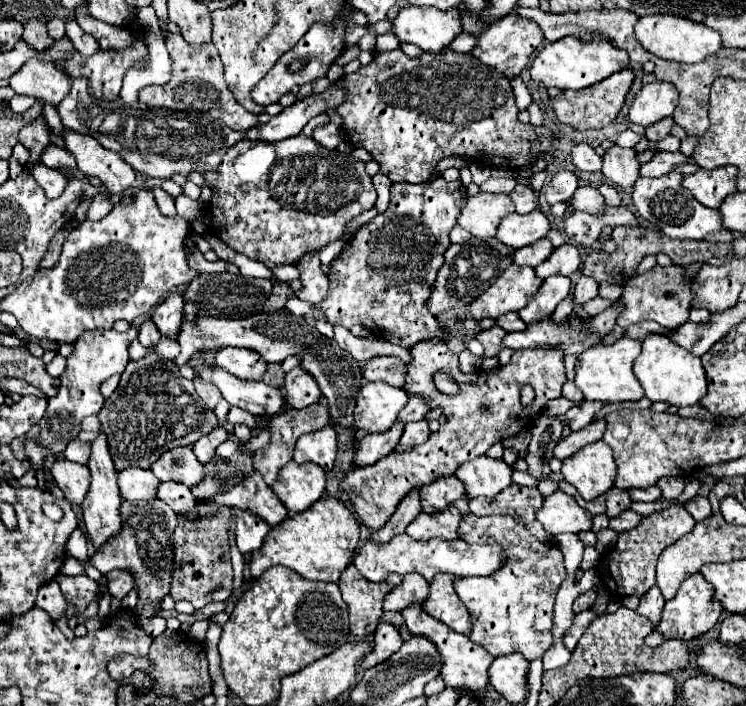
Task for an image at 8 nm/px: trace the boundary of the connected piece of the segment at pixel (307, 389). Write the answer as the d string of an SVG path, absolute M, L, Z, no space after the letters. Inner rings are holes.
M296 366L292 372L286 374L284 390L288 396L288 404L292 408L304 408L322 398L322 392L320 392L316 380L312 380L306 370L302 372L300 366Z

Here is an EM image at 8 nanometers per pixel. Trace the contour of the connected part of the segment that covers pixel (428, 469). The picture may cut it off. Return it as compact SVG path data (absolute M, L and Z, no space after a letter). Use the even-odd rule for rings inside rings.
M440 338L420 340L410 348L410 358L412 362L408 364L404 390L410 396L424 398L430 410L440 408L448 421L440 426L436 434L430 434L424 444L408 450L396 448L376 464L356 468L346 474L342 486L352 500L362 524L368 526L370 532L376 532L386 524L386 520L396 512L400 500L408 496L412 488L422 488L432 480L452 476L460 464L486 454L492 444L512 438L532 426L544 404L550 398L558 398L562 384L568 380L564 370L564 352L556 352L556 348L524 348L514 352L510 362L498 370L486 372L480 368L470 374L458 368L458 356L450 352ZM440 370L448 372L452 378L460 378L460 394L447 396L436 390L433 376ZM522 384L530 384L536 390L536 402L530 406L522 406L520 402ZM482 406L488 406L488 410L482 410Z

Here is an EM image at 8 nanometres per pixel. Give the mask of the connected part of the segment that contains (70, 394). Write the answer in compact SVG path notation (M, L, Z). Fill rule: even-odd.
M133 326L124 334L114 330L92 330L84 332L76 342L74 350L68 356L68 366L64 374L60 376L60 388L58 396L48 400L46 416L40 420L40 432L38 432L38 446L48 450L54 458L64 456L64 448L68 442L72 442L80 432L80 422L90 416L98 414L104 406L104 396L100 394L100 384L108 380L112 374L122 374L128 364L128 342L138 336L138 330Z

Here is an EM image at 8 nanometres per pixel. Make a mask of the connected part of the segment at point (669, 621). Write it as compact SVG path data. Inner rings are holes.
M692 574L692 576L688 576L688 580L682 582L678 594L670 602L666 602L664 612L662 612L662 622L646 638L646 646L656 648L664 640L672 640L672 638L682 640L682 642L696 640L702 634L710 632L718 624L722 612L724 612L722 604L720 602L714 602L714 590L712 590L712 586L702 578L702 574Z

